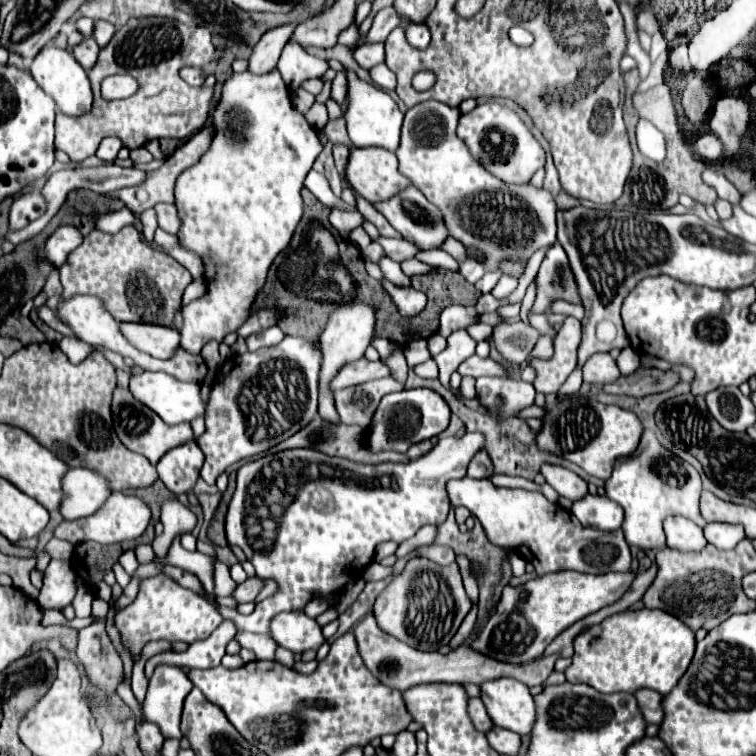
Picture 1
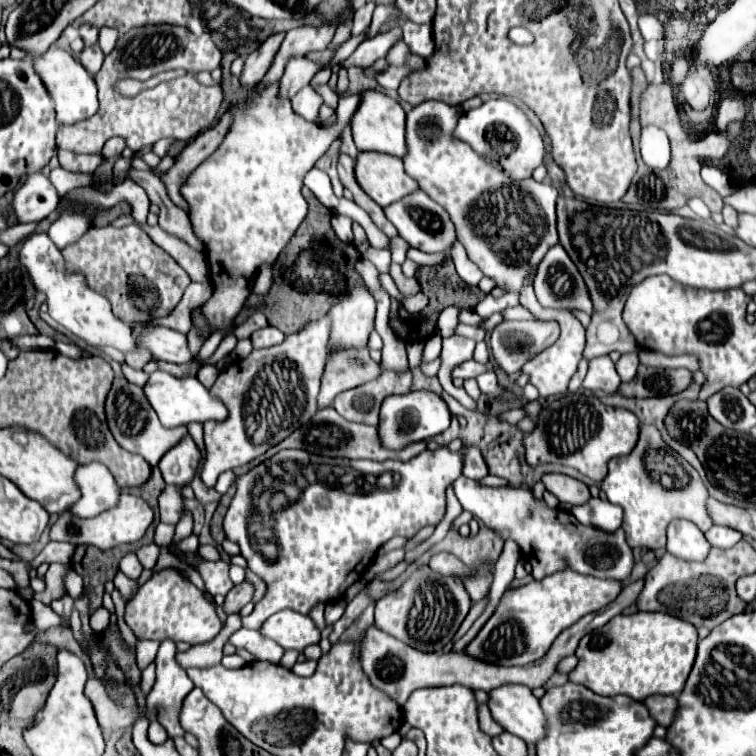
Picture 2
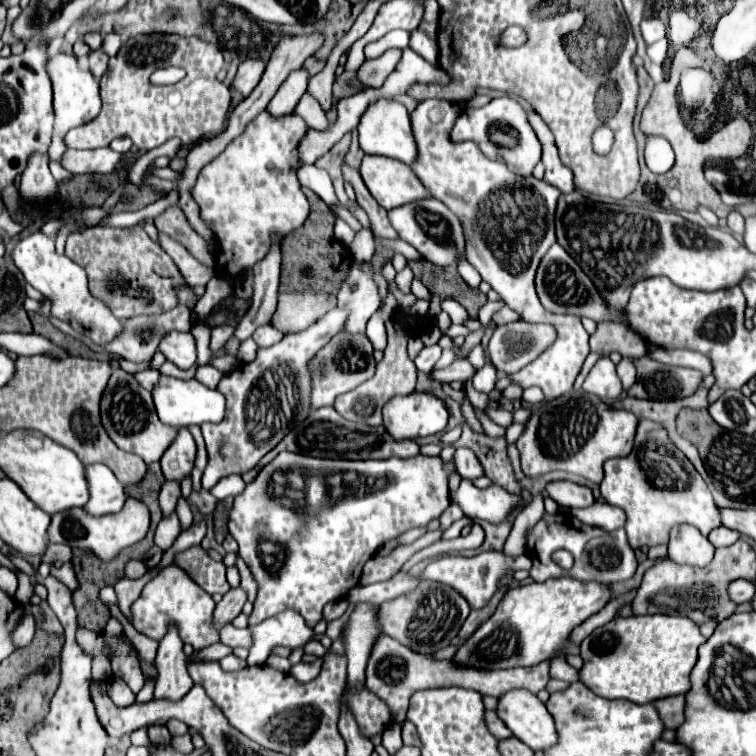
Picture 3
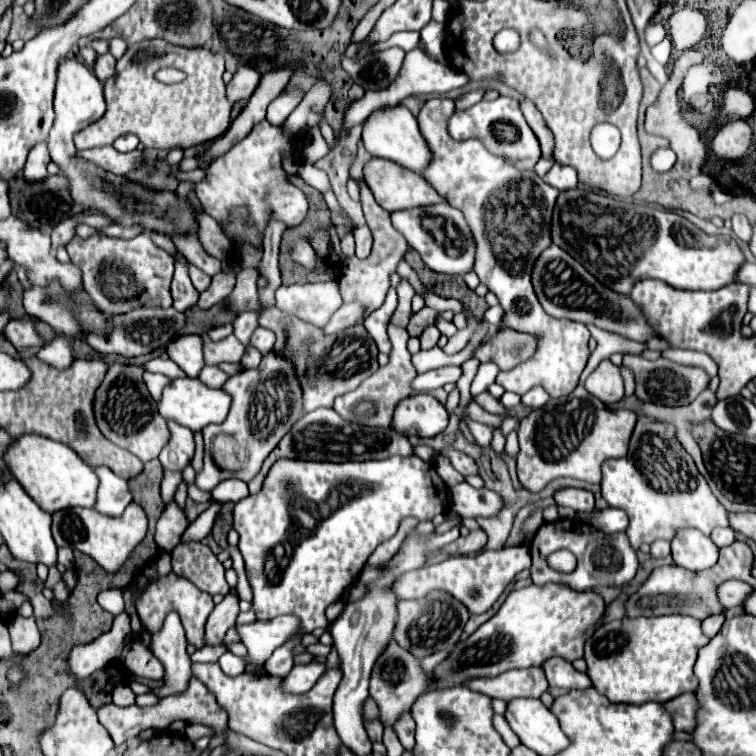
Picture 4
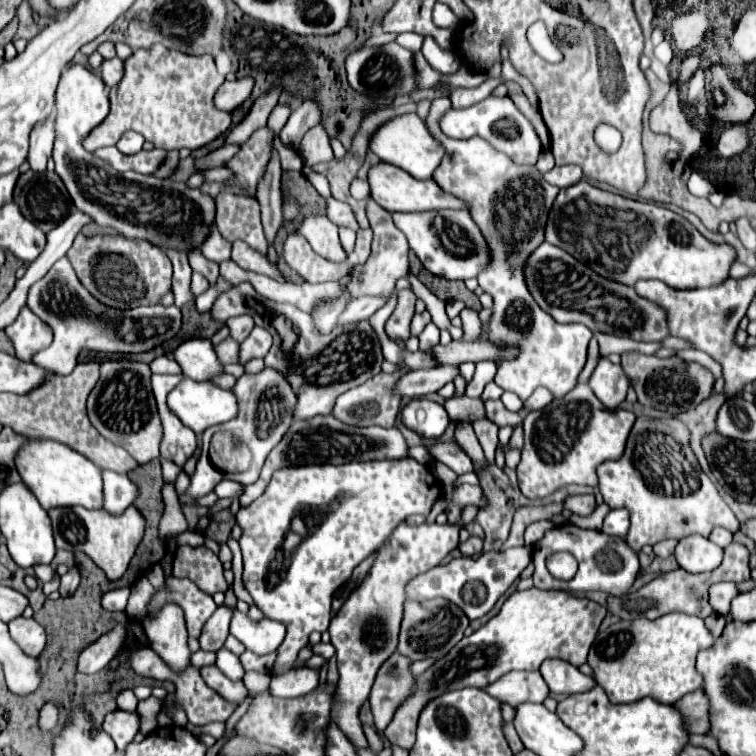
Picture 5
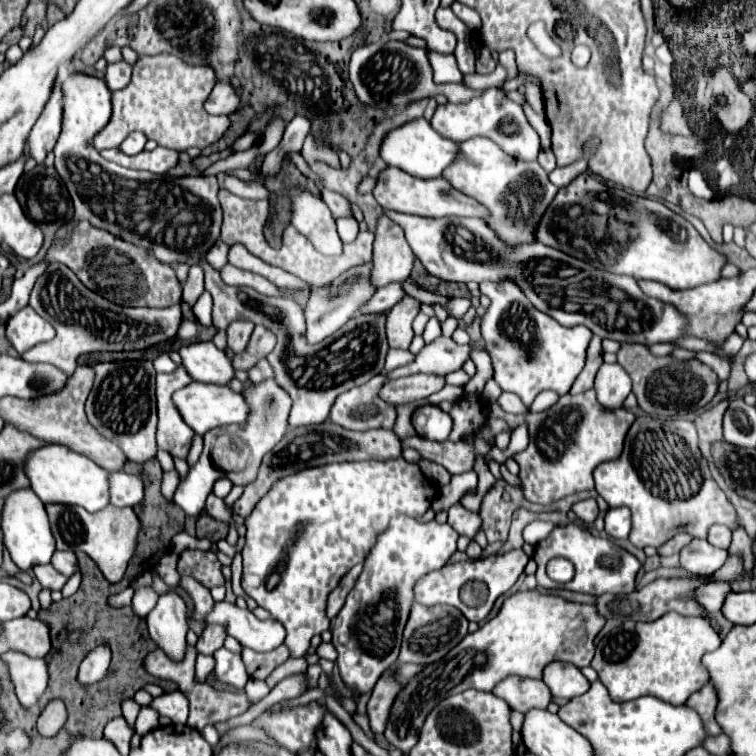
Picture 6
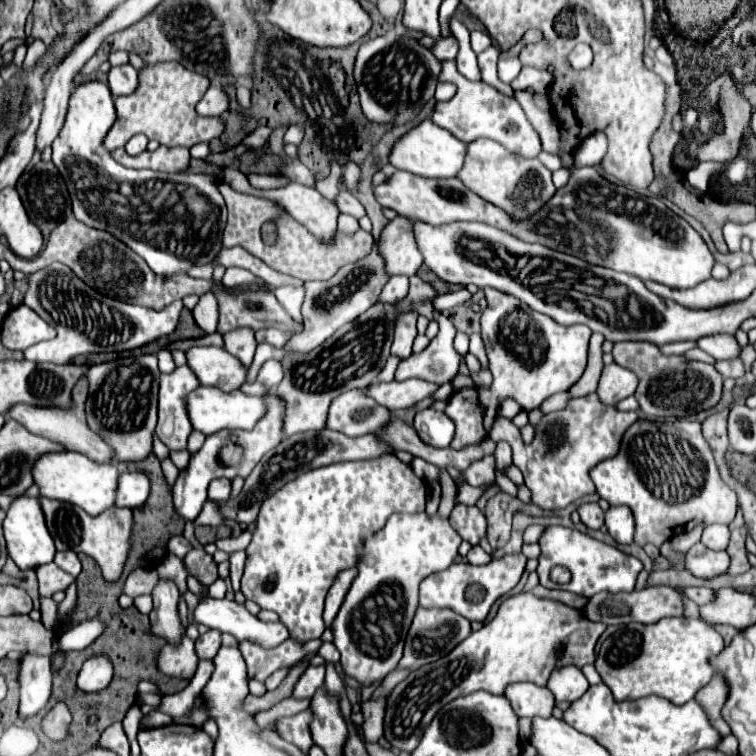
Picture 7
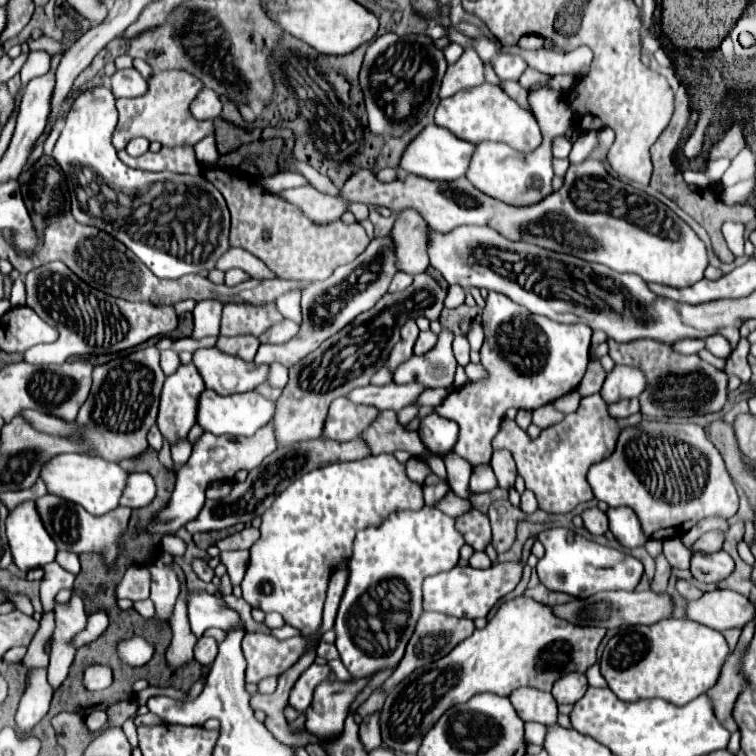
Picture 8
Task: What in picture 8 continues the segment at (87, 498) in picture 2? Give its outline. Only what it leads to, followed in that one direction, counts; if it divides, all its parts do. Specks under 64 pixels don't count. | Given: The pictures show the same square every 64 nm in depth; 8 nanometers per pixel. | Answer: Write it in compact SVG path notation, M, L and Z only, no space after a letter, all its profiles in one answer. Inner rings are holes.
M132 472L128 476L128 484L124 488L124 496L120 498L120 506L128 508L144 508L148 506L156 496L156 484L154 478L146 472Z

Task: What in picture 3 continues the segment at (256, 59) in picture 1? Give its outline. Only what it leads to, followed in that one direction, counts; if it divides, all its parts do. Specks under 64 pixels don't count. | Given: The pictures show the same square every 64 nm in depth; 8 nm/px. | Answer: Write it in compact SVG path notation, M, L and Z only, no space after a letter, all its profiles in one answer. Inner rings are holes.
M244 60L238 68L238 74L236 74L232 86L238 92L242 92L242 96L248 96L256 88L256 84L260 82L264 68L266 68L264 60Z

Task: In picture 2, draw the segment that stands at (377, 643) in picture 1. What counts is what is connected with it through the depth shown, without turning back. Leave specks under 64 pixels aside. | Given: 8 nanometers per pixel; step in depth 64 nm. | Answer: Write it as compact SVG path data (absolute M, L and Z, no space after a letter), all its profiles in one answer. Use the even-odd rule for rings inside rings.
M644 578L628 584L622 594L608 606L604 606L600 612L592 612L584 618L580 618L576 624L572 624L572 628L566 628L558 638L556 644L552 644L552 648L548 650L548 656L544 656L544 660L538 660L536 664L528 664L528 666L498 666L498 664L482 664L482 660L476 660L472 656L466 656L466 652L448 652L448 654L436 654L436 652L420 652L410 648L408 644L396 640L390 634L384 634L382 630L378 630L376 626L370 626L362 640L360 640L360 660L362 660L362 668L368 674L370 682L384 690L386 694L390 694L400 706L404 706L404 702L408 700L410 692L418 690L418 688L428 688L428 686L452 686L452 684L462 684L466 688L472 690L486 690L490 692L496 686L502 686L506 682L514 682L514 684L524 684L528 688L540 688L544 686L544 682L556 672L556 664L566 658L572 656L580 636L604 626L610 618L614 618L616 614L620 614L624 608L632 606L638 598L638 594L644 588Z

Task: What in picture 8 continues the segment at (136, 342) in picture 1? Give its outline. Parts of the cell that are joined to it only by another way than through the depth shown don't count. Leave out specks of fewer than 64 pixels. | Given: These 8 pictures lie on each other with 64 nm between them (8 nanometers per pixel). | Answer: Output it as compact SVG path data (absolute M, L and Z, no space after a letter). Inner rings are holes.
M200 348L192 354L192 364L198 368L206 388L228 396L236 392L254 390L266 382L268 366L254 366L236 356L228 356L218 348Z

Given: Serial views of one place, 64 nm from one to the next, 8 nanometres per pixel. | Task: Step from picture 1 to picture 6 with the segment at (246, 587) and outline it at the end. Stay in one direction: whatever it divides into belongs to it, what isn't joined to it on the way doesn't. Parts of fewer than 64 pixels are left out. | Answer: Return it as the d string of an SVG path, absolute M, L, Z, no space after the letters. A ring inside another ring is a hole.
M206 624L204 632L198 638L196 650L202 654L214 654L224 644L224 638L226 638L226 628L222 624Z

